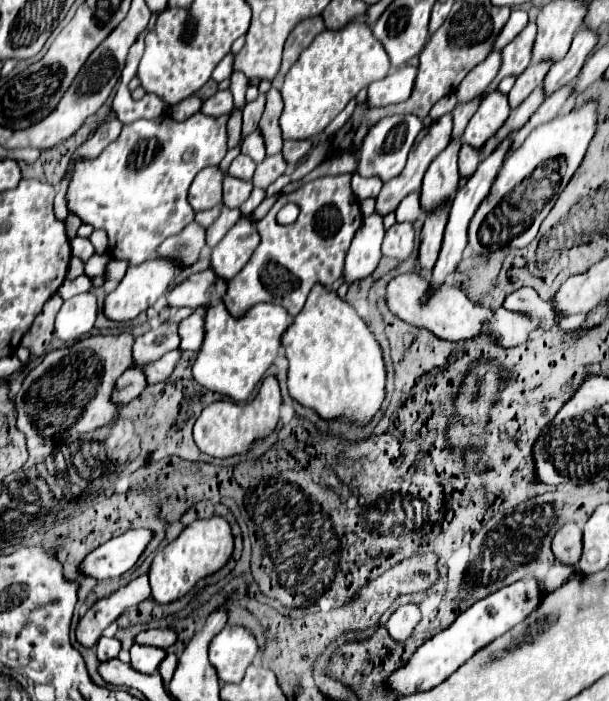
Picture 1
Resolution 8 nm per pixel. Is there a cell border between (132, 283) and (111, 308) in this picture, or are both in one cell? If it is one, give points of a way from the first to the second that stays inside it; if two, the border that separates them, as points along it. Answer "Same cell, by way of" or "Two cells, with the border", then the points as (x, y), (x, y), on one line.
Same cell, by way of (110, 305)

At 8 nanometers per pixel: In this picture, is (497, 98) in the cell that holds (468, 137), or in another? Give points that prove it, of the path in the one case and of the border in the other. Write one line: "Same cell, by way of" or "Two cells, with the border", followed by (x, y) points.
Same cell, by way of (469, 134)

